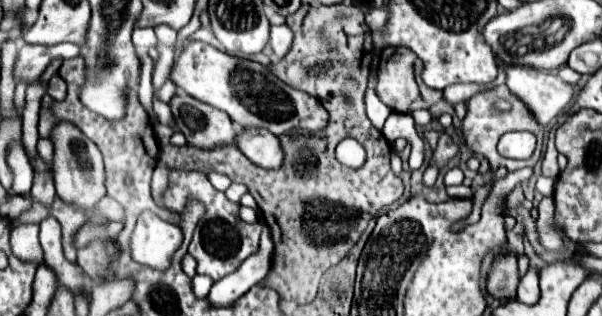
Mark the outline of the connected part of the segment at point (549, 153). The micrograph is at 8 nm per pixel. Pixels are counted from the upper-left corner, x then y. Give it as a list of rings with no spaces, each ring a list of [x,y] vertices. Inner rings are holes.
[[[550,132],[548,150],[546,150],[544,158],[542,158],[542,176],[550,176],[550,178],[556,178],[560,170],[558,170],[558,162],[556,162],[556,156],[558,156],[558,152],[556,152],[556,148],[554,148],[552,136],[554,136],[554,132]]]

